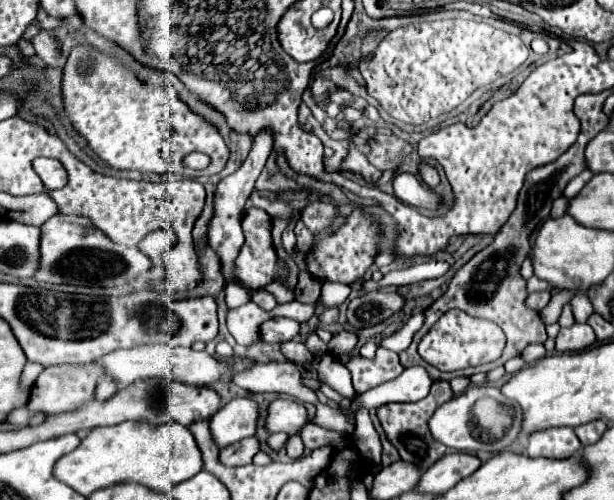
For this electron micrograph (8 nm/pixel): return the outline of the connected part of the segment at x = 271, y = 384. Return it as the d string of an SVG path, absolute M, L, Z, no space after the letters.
M269 362L269 364L255 364L233 378L233 384L239 388L249 390L251 394L259 392L277 392L289 394L299 402L319 404L313 390L297 384L297 366L293 362Z

